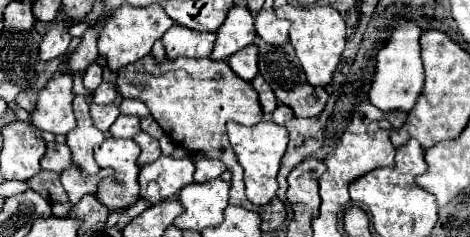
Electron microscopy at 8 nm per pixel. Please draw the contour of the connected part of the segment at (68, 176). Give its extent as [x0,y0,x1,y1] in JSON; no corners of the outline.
[60,165,114,205]

